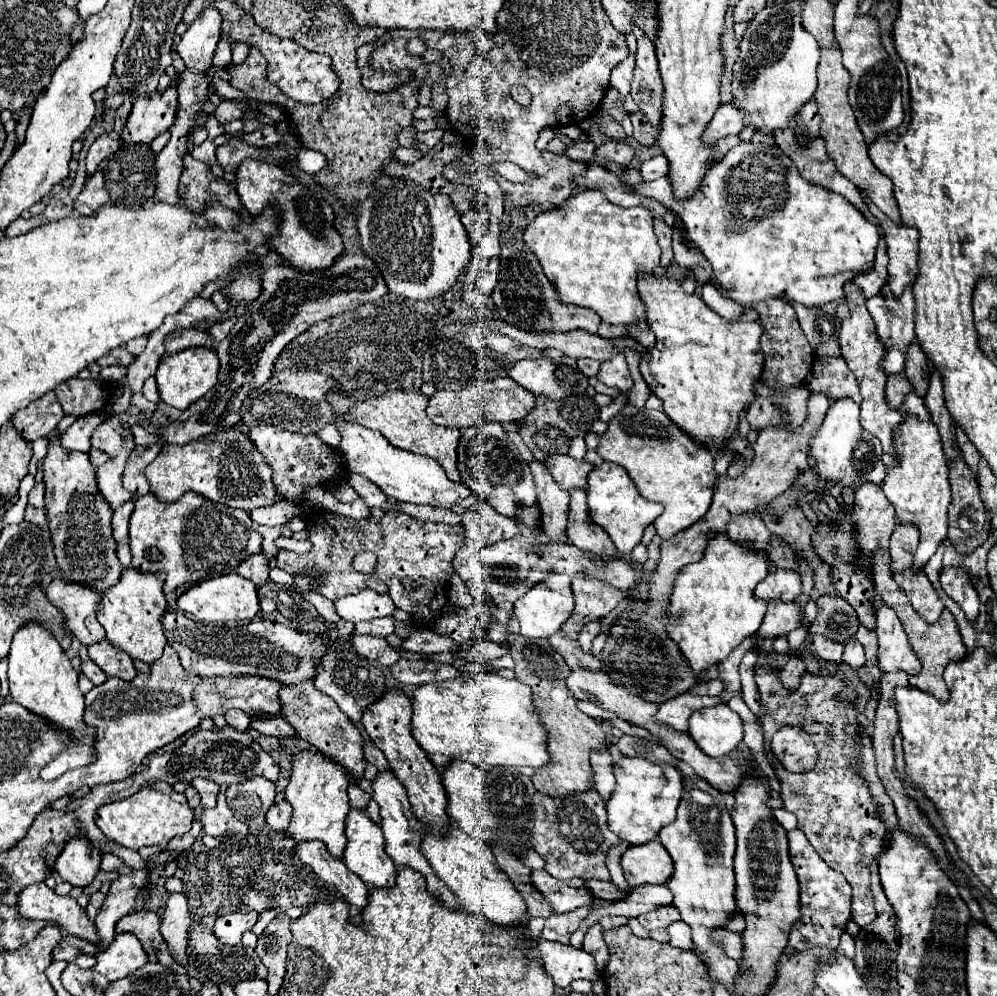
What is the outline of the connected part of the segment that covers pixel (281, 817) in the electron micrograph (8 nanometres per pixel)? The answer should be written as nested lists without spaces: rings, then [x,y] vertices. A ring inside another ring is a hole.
[[[280,801],[280,803],[276,803],[270,811],[268,811],[268,815],[266,815],[266,823],[268,823],[268,827],[272,829],[272,831],[286,831],[286,827],[288,827],[288,823],[290,823],[290,817],[292,817],[292,807],[290,807],[290,803],[288,801]]]

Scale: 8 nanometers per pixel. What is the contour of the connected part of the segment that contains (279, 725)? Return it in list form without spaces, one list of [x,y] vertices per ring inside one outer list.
[[[252,719],[254,729],[262,729],[266,735],[278,737],[278,739],[288,739],[294,735],[294,729],[286,719]]]

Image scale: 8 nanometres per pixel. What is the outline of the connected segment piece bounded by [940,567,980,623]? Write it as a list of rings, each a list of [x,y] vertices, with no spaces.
[[[960,567],[942,569],[940,583],[942,583],[944,593],[948,593],[948,597],[954,599],[962,607],[962,611],[966,613],[966,619],[974,623],[974,619],[978,617],[980,601],[978,601],[978,595],[976,595],[974,587],[970,585],[968,573]]]

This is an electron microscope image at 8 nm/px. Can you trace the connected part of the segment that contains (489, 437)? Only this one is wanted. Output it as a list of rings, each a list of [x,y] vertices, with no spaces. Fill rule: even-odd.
[[[486,423],[478,427],[462,429],[458,441],[458,471],[462,483],[472,489],[482,501],[492,505],[500,515],[516,517],[516,509],[530,507],[536,503],[536,489],[534,477],[528,463],[520,457],[516,445],[508,439],[506,431],[498,423]]]

